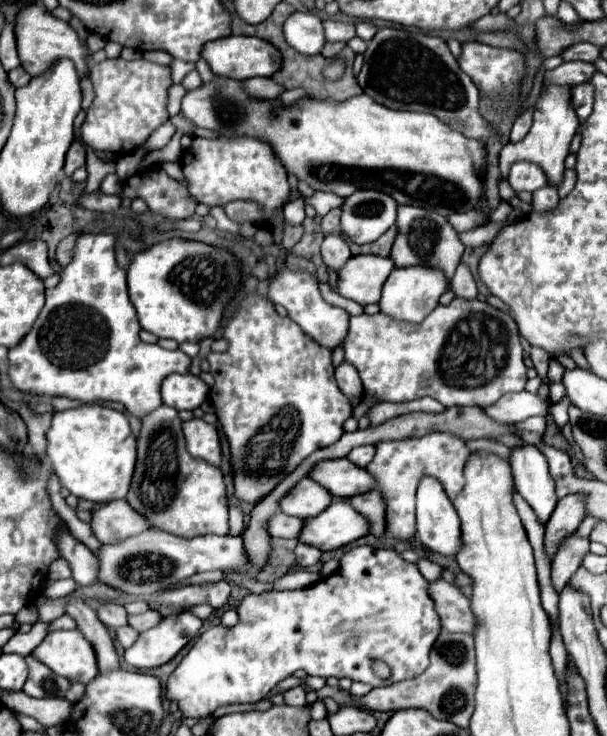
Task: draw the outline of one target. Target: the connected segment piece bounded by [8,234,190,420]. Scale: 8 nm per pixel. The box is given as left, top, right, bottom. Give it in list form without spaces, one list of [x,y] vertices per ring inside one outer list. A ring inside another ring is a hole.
[[[82,234],[74,248],[74,260],[60,276],[60,284],[46,290],[46,304],[32,330],[8,352],[8,376],[14,388],[20,392],[64,396],[80,402],[122,402],[132,416],[142,420],[146,412],[152,412],[152,408],[162,404],[162,380],[172,372],[188,372],[190,358],[182,350],[164,350],[158,344],[146,344],[138,338],[138,318],[128,298],[126,272],[116,264],[112,234]]]

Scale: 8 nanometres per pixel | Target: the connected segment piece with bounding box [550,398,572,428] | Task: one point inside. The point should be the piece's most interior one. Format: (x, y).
(559, 411)

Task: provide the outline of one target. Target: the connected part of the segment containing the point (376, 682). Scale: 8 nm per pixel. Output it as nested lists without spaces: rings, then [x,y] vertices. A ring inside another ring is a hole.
[[[358,546],[346,552],[340,560],[340,568],[318,580],[316,584],[300,590],[282,590],[266,594],[248,594],[238,606],[236,626],[212,626],[200,634],[182,658],[178,668],[166,682],[166,698],[176,702],[182,718],[204,718],[210,716],[218,706],[224,704],[246,704],[266,698],[280,680],[292,676],[296,670],[306,670],[310,676],[336,676],[350,678],[354,682],[366,682],[370,686],[386,686],[420,676],[426,670],[428,654],[434,640],[440,634],[440,620],[434,612],[434,602],[428,596],[428,582],[416,568],[402,560],[394,550]],[[372,660],[384,660],[392,676],[380,680],[370,664]]]

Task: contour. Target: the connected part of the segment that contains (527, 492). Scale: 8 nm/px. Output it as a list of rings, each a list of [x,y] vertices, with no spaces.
[[[532,444],[512,448],[510,466],[516,490],[534,508],[538,520],[546,524],[546,520],[556,508],[558,498],[554,492],[554,480],[548,472],[544,454]]]

